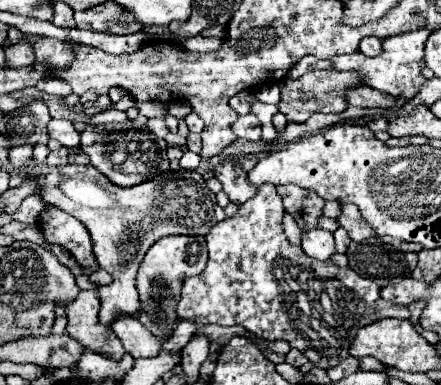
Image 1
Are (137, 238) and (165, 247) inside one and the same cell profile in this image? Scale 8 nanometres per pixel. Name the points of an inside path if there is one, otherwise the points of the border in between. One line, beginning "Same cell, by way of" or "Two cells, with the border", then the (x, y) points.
Two cells, with the border (135, 315), (140, 309), (140, 299), (135, 279), (146, 252), (160, 238), (166, 236), (188, 235), (205, 237)

